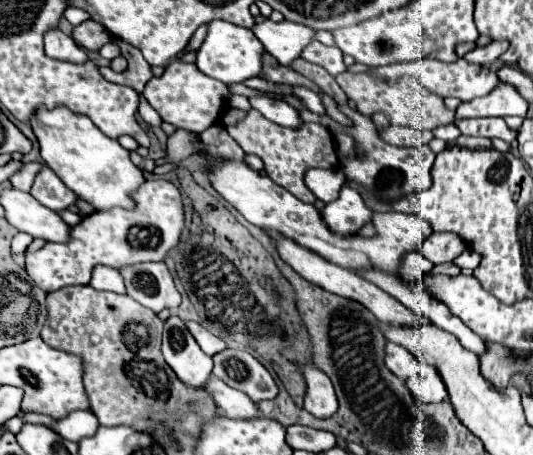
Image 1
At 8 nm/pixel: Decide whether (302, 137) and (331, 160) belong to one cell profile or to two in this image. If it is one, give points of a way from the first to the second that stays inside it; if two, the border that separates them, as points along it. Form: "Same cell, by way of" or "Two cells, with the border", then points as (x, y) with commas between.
Same cell, by way of (319, 145)

